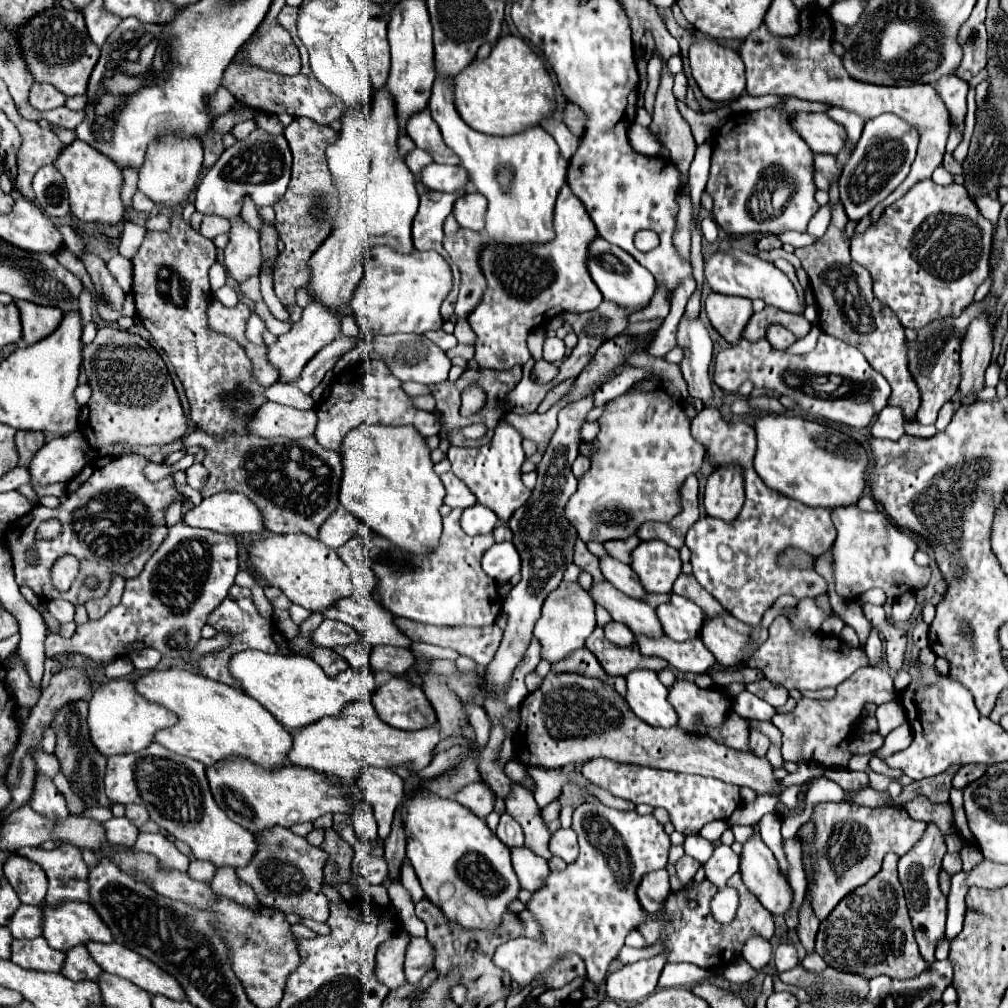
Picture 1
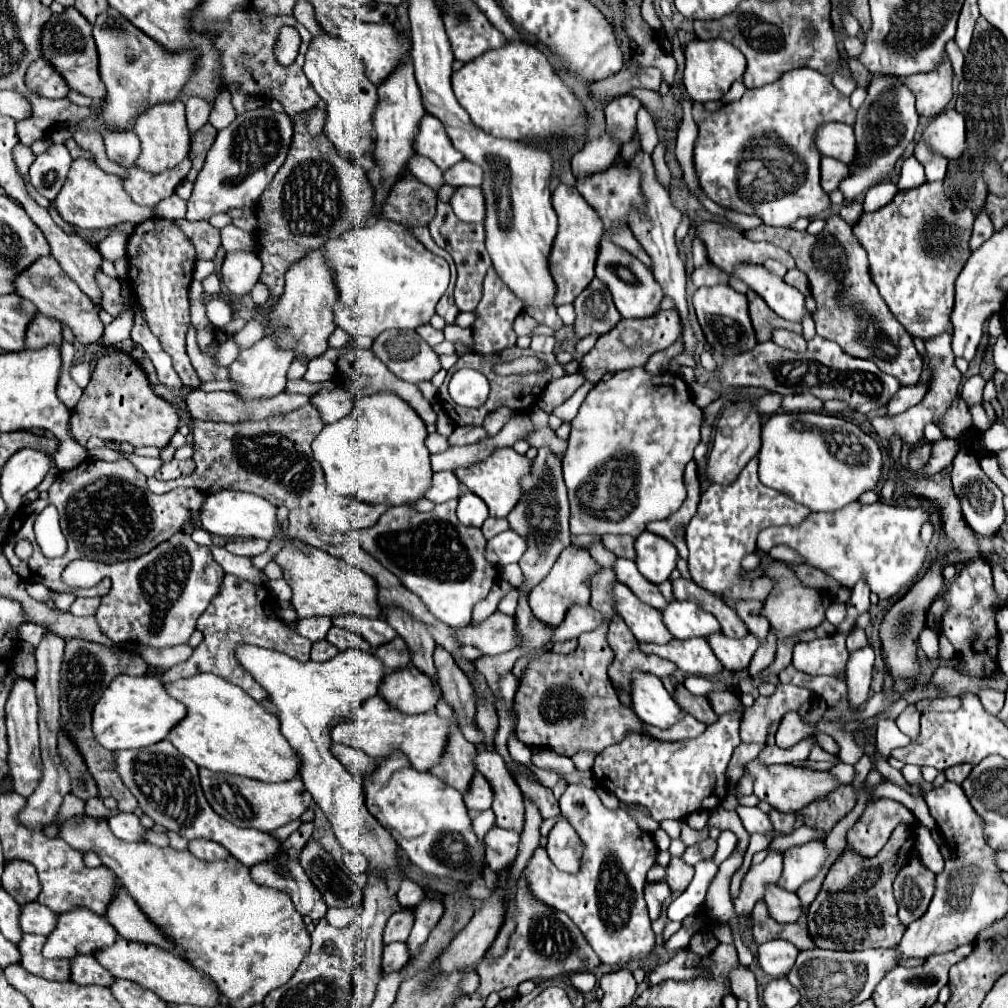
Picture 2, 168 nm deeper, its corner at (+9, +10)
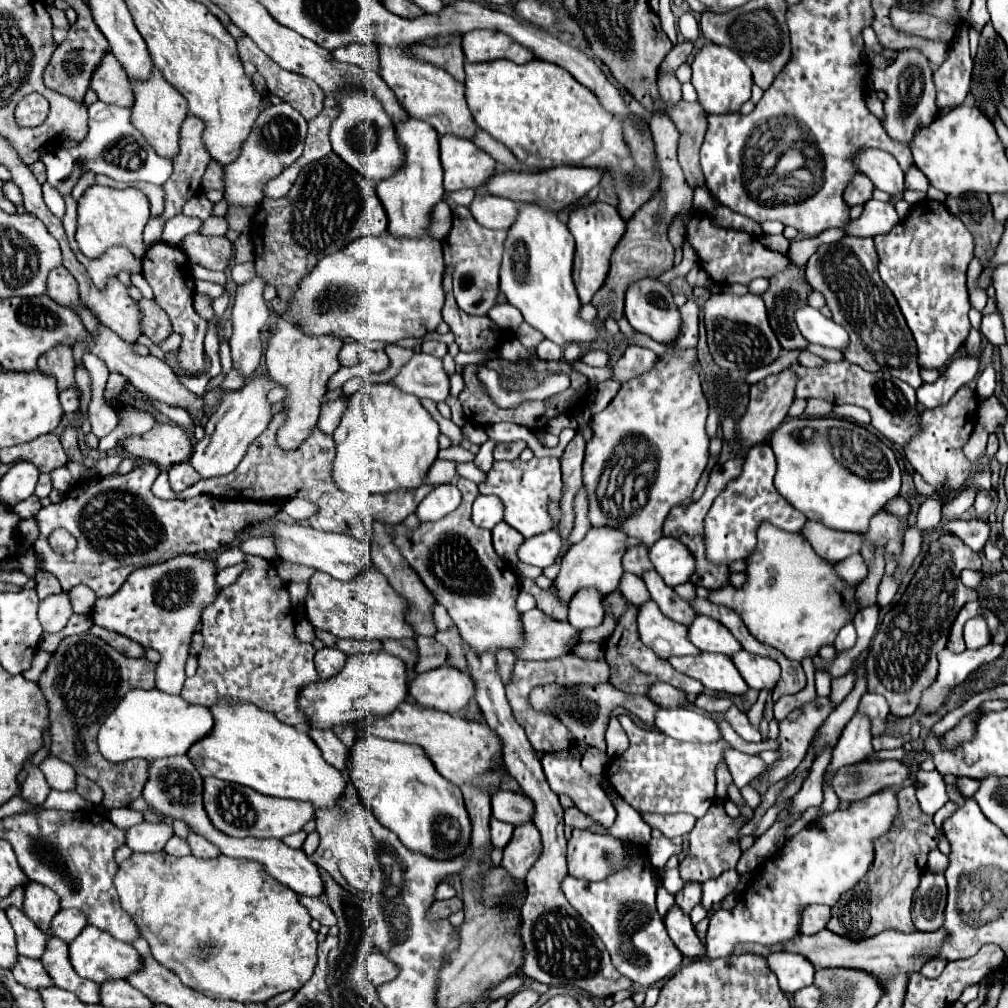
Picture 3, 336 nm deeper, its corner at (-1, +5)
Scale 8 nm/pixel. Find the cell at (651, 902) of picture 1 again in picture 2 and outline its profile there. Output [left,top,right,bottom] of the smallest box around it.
[644,881,670,921]

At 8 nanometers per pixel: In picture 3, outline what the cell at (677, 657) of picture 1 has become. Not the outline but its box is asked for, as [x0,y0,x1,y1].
[668,654,748,696]

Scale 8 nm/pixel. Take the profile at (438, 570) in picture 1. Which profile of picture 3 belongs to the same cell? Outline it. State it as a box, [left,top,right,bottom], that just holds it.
[394,478,524,652]

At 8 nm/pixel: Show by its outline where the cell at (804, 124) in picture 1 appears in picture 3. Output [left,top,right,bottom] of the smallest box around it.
[858,150,904,196]

